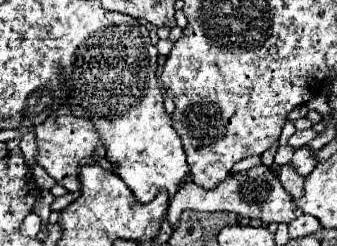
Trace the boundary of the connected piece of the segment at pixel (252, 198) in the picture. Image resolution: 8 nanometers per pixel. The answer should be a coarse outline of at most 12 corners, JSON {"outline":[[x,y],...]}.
{"outline":[[266,165],[212,189],[188,183],[168,221],[192,211],[232,211],[266,223],[296,217],[292,197]]}

